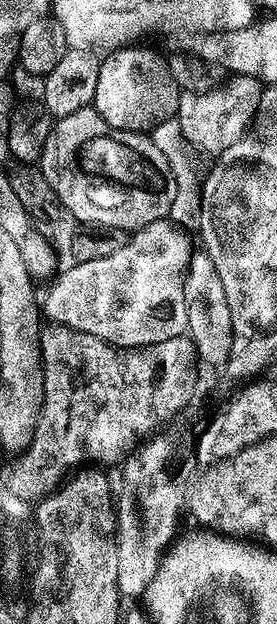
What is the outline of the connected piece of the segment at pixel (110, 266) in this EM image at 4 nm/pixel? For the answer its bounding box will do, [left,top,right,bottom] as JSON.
[43,219,189,348]

